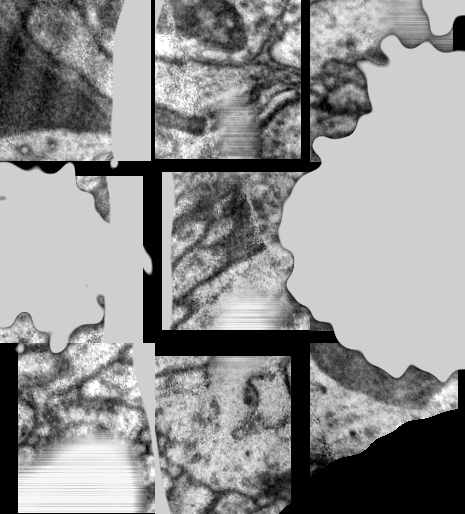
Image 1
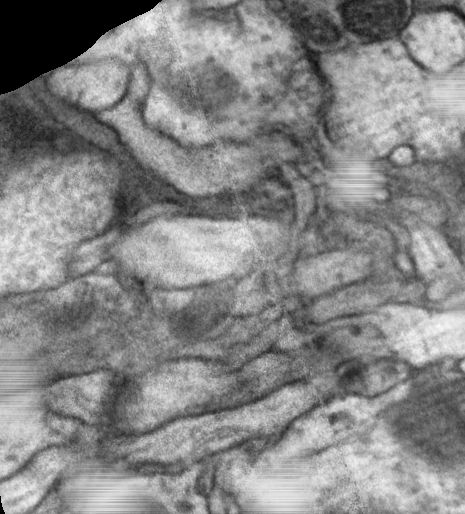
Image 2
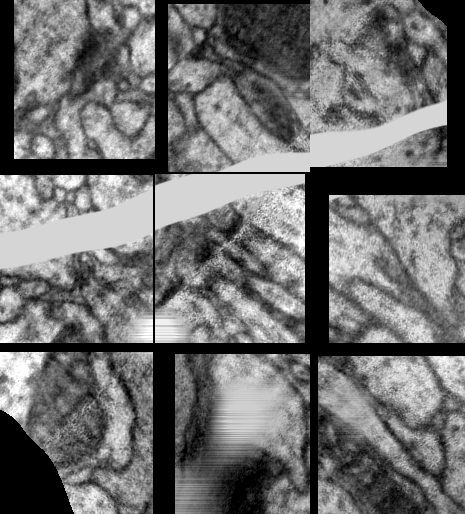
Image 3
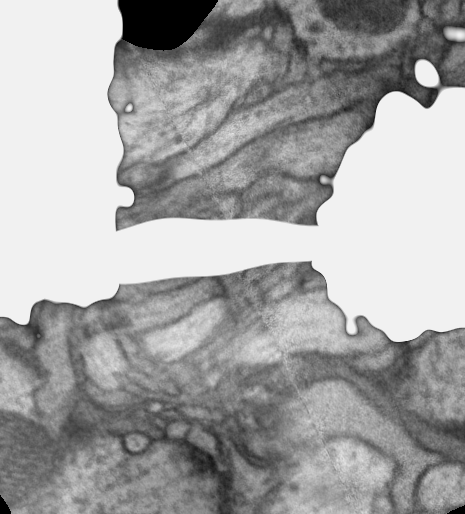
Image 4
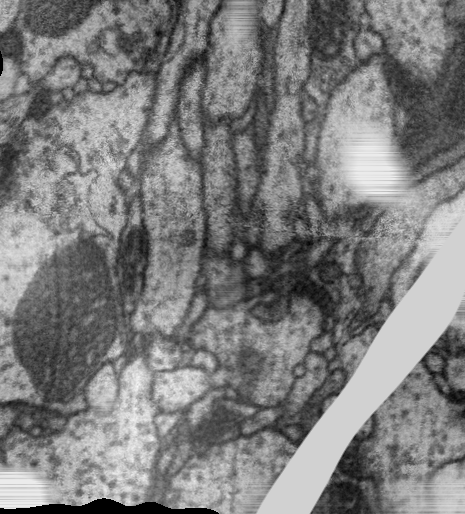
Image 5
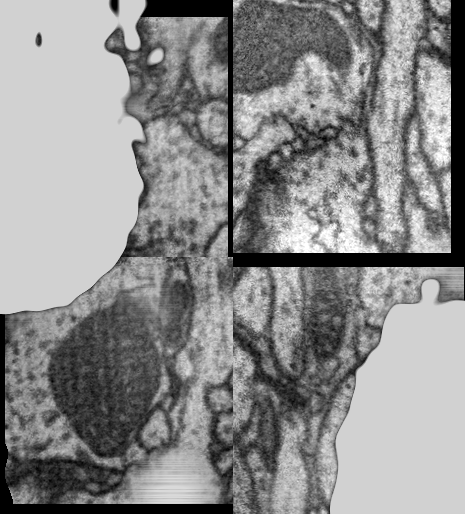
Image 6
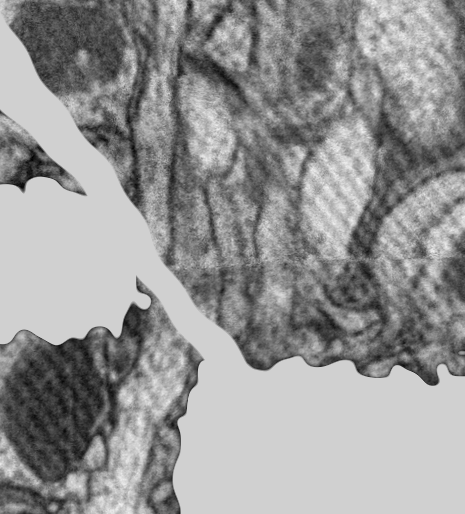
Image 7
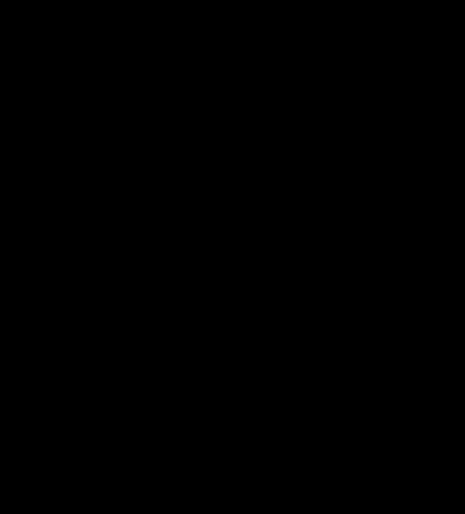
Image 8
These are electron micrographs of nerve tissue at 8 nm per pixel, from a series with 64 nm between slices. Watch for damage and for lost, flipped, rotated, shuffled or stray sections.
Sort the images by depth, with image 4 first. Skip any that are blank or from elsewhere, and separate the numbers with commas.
4, 2, 7, 6, 5, 3, 1

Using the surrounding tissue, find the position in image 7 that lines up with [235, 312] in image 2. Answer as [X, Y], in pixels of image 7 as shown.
[261, 218]

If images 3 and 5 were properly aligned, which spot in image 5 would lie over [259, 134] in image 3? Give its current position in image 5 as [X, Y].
[157, 245]

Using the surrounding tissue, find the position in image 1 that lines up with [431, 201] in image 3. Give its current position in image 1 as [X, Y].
[195, 427]

